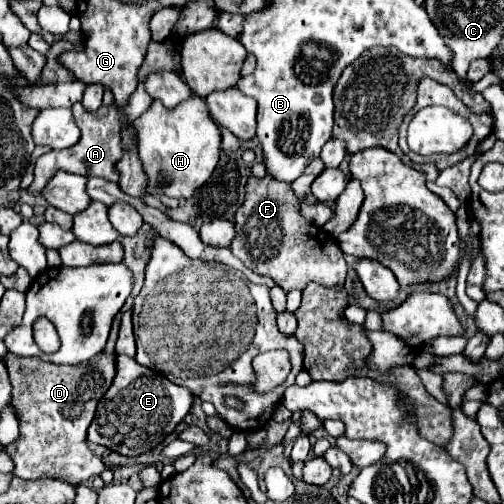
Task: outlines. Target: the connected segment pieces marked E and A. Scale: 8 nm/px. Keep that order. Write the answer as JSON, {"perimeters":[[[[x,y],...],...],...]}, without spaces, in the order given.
{"perimeters":[[[[118,354],[114,382],[98,402],[96,416],[88,428],[88,442],[102,444],[124,456],[144,454],[156,448],[166,438],[166,434],[170,434],[176,424],[182,422],[190,406],[190,390],[172,384],[164,376],[160,378],[158,372],[140,366],[134,358]]],[[[76,102],[72,106],[72,112],[74,112],[78,128],[82,126],[82,138],[68,150],[52,150],[36,160],[34,182],[30,186],[30,190],[36,194],[40,194],[42,186],[48,182],[50,174],[54,174],[56,170],[78,172],[82,176],[100,176],[110,182],[118,182],[118,178],[120,178],[120,172],[116,170],[116,164],[122,158],[122,146],[120,146],[120,138],[118,138],[120,116],[122,116],[120,110],[112,104],[112,106],[100,106],[96,112],[88,112],[88,110],[84,110],[84,106],[80,102]]]]}

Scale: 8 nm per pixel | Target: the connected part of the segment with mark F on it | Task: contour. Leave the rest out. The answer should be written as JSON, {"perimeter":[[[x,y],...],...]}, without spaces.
{"perimeter":[[[266,174],[262,180],[254,176],[248,180],[246,200],[236,212],[236,236],[230,244],[230,250],[254,272],[270,276],[280,288],[284,288],[284,292],[292,288],[304,290],[308,282],[316,282],[324,286],[342,286],[346,278],[346,262],[338,242],[330,240],[330,234],[326,234],[324,230],[320,232],[318,226],[306,222],[304,218],[298,218],[298,202],[294,202],[294,194],[290,194],[290,186],[286,182],[274,180],[270,174]]]}

